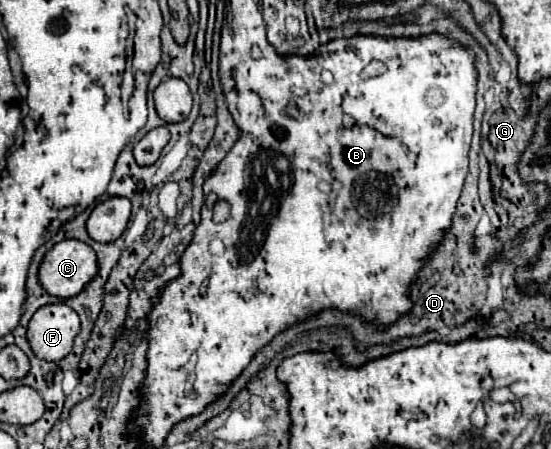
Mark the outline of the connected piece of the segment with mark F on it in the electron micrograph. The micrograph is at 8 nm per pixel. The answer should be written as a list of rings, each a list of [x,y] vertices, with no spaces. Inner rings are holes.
[[[67,304],[39,308],[27,328],[27,340],[37,358],[59,362],[73,350],[73,340],[81,330],[79,316]]]

